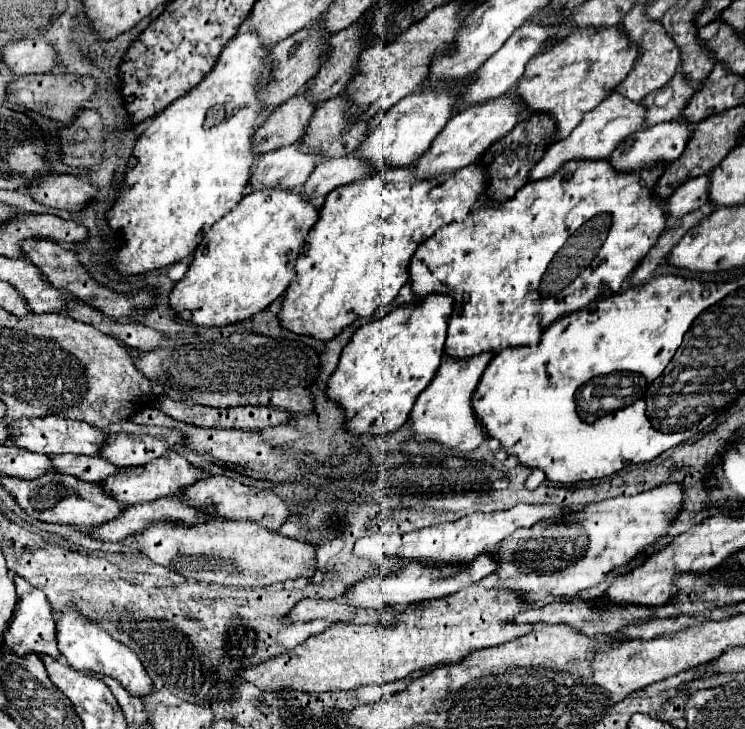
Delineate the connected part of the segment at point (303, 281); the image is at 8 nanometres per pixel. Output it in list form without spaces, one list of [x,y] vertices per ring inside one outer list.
[[[475,163],[463,171],[439,175],[439,179],[415,179],[411,167],[391,169],[385,173],[373,173],[359,183],[351,183],[351,187],[331,191],[319,209],[319,219],[309,231],[307,243],[295,263],[295,281],[291,281],[285,291],[277,315],[279,325],[295,335],[311,335],[319,341],[331,341],[357,319],[369,317],[381,305],[391,303],[407,283],[407,263],[415,249],[441,225],[463,219],[477,203],[479,191],[483,191],[483,179],[479,179]]]

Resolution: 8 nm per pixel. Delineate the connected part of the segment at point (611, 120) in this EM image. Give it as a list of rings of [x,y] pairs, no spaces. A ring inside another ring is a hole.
[[[611,93],[607,99],[603,99],[603,103],[599,103],[599,107],[595,107],[593,111],[589,111],[583,117],[583,121],[571,131],[571,135],[567,139],[555,141],[543,153],[539,163],[535,163],[535,167],[529,171],[529,181],[539,181],[539,179],[547,179],[547,177],[555,175],[567,161],[607,159],[607,155],[611,155],[611,151],[613,151],[615,143],[619,143],[619,139],[627,139],[627,135],[631,135],[639,129],[643,129],[643,107],[639,107],[639,103],[631,103],[627,97],[623,97],[619,93]]]

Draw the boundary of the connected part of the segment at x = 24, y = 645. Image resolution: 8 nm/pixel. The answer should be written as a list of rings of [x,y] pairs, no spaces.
[[[15,577],[15,585],[17,585],[17,609],[13,621],[9,623],[9,629],[5,631],[7,649],[13,651],[15,655],[37,653],[59,659],[61,653],[57,649],[57,639],[55,639],[55,615],[51,611],[51,605],[47,603],[47,597],[43,595],[43,591],[31,587],[25,579]]]

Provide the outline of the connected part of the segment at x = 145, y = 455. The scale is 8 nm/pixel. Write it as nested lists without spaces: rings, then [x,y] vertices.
[[[109,433],[99,457],[111,461],[117,467],[137,467],[151,459],[165,457],[171,449],[165,439],[153,439],[149,435]]]

